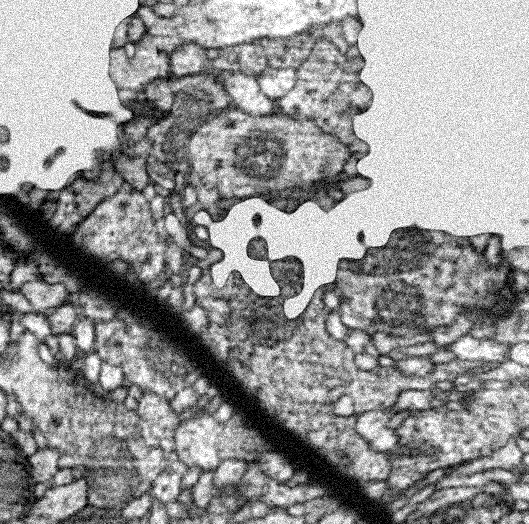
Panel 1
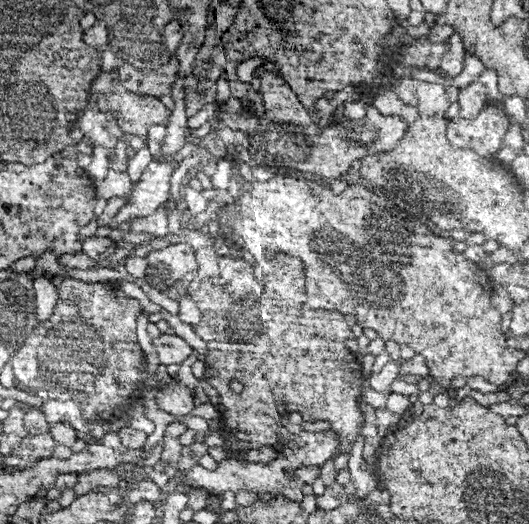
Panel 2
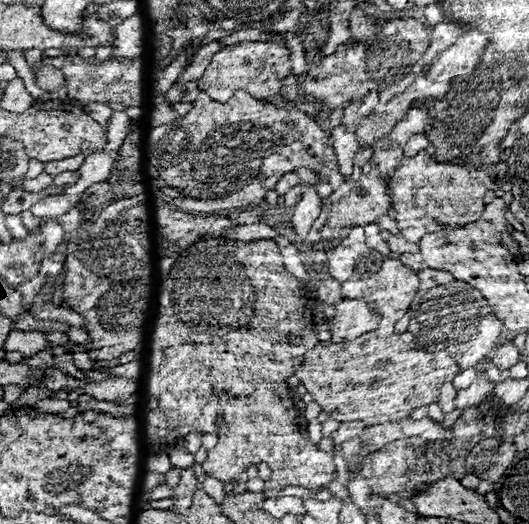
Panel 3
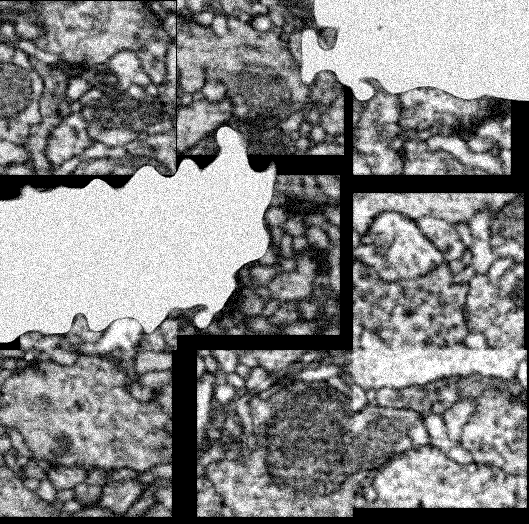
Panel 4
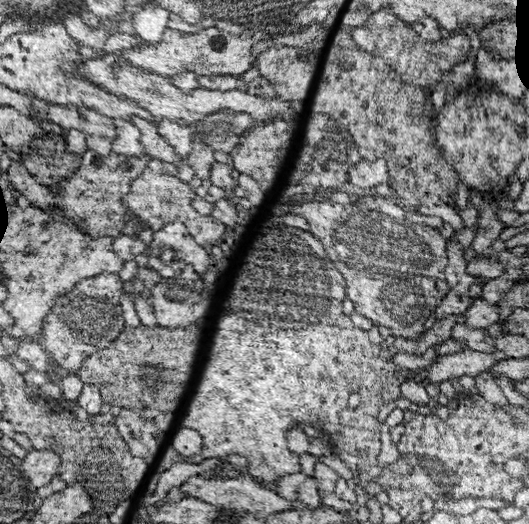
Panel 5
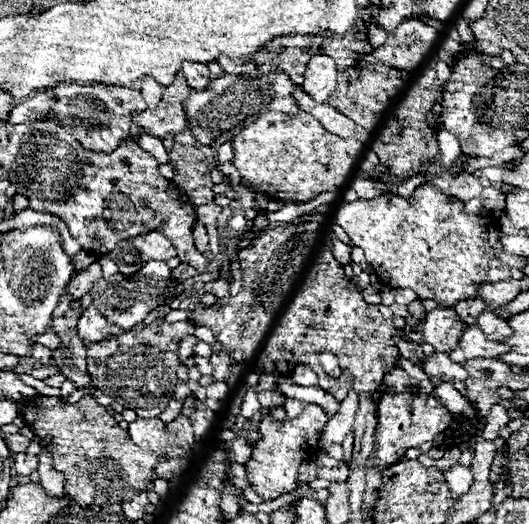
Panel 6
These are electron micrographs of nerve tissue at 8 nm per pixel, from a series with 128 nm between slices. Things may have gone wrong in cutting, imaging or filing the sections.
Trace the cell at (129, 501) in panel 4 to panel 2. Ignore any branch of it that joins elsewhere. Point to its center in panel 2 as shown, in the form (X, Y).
(525, 315)

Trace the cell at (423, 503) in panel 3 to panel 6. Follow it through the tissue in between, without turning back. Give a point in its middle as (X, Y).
(31, 509)

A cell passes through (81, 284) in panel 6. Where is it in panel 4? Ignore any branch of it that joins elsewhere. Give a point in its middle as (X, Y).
(77, 89)

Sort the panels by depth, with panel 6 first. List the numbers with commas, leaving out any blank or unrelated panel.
6, 4, 1, 5, 3, 2

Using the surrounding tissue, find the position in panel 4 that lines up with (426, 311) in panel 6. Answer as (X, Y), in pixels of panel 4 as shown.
(92, 486)

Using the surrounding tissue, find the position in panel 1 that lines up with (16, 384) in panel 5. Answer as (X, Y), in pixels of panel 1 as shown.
(36, 362)

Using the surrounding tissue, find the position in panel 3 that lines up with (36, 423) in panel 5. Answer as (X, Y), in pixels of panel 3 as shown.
(502, 413)

